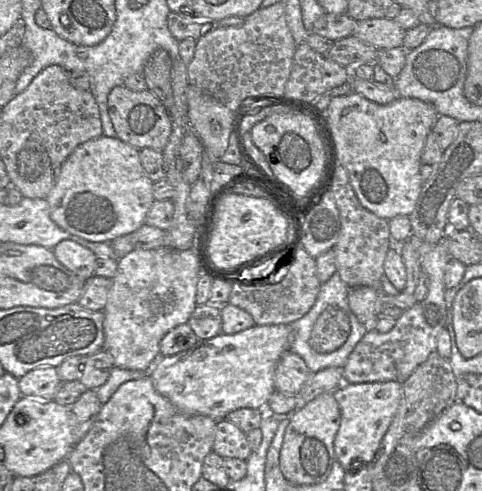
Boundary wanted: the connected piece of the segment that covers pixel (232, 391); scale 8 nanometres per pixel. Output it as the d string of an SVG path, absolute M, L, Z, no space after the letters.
M289 324L254 325L235 334L218 335L199 340L188 350L171 356L158 356L148 374L154 388L175 407L187 414L208 416L215 421L224 419L230 412L240 408L264 409L271 394L276 390L274 375L284 352L290 350L291 326Z

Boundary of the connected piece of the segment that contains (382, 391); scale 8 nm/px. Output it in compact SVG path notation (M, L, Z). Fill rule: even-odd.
M388 381L344 383L333 392L341 412L340 427L334 439L334 452L345 471L348 471L355 460L369 464L374 460L397 412L402 389L402 383Z

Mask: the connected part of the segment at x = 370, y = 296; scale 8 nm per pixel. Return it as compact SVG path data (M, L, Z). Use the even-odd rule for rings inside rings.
M368 286L348 287L349 307L366 331L375 329L381 308L397 306L406 310L417 302L414 294L403 291L397 295L389 295Z

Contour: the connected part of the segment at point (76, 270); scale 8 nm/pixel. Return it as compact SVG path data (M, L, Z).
M62 240L53 248L53 253L62 265L81 279L87 280L94 275L97 255L79 243Z

